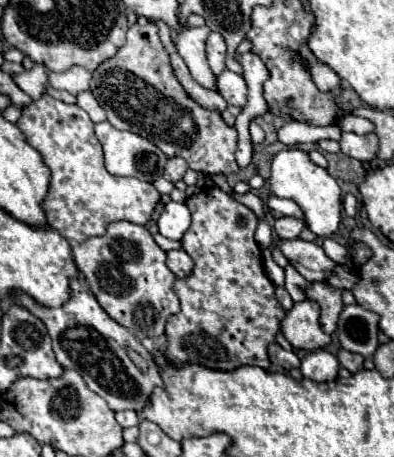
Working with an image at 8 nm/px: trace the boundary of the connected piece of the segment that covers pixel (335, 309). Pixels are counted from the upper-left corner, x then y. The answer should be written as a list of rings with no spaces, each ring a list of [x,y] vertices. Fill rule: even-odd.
[[[311,283],[305,289],[307,299],[313,299],[321,307],[321,327],[325,333],[335,333],[337,329],[337,317],[343,309],[343,299],[341,299],[341,289],[331,287],[329,283]]]

